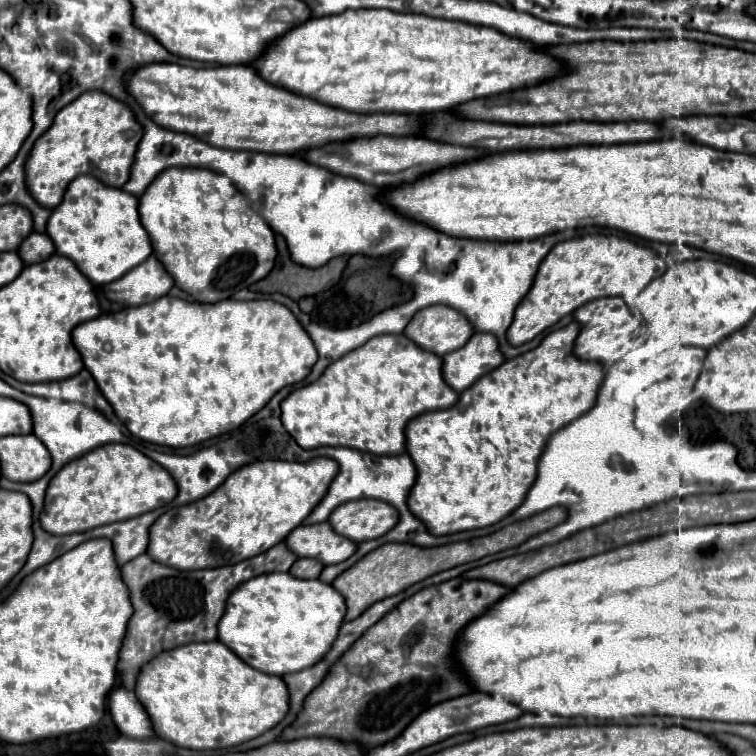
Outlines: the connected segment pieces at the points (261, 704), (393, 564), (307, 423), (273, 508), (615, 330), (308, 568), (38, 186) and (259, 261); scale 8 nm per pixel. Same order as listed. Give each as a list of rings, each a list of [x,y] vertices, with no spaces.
[[[219,640],[163,651],[141,669],[135,693],[161,739],[195,751],[227,749],[251,741],[289,713],[283,679],[249,667]]]
[[[553,507],[547,509],[543,513],[537,513],[529,519],[523,521],[515,521],[491,535],[485,537],[477,537],[477,539],[469,539],[469,541],[459,541],[459,543],[447,543],[441,547],[419,547],[419,545],[411,545],[411,543],[387,543],[381,545],[379,549],[371,551],[369,555],[365,555],[359,563],[355,563],[351,569],[347,569],[343,575],[339,575],[333,581],[333,587],[339,589],[345,597],[347,603],[347,615],[345,621],[357,619],[367,607],[371,607],[373,603],[381,601],[383,597],[393,597],[395,593],[405,591],[407,587],[411,587],[413,583],[419,583],[435,573],[441,573],[445,569],[451,569],[455,565],[463,565],[469,561],[477,561],[481,557],[487,555],[495,555],[499,551],[505,551],[509,547],[517,547],[521,543],[525,543],[527,539],[553,529],[555,525],[563,523],[567,519],[567,509],[565,507]]]
[[[375,335],[365,345],[331,363],[317,381],[291,391],[281,401],[283,427],[303,449],[343,445],[373,455],[405,453],[405,425],[415,415],[453,407],[459,399],[459,393],[443,381],[441,365],[439,355],[421,349],[405,335]]]
[[[317,457],[305,463],[297,461],[255,461],[241,467],[217,487],[211,495],[169,509],[151,527],[147,555],[157,563],[179,569],[207,569],[251,559],[285,537],[303,523],[303,519],[325,497],[339,471],[337,461]]]
[[[621,297],[593,299],[575,311],[575,319],[581,323],[581,333],[575,341],[575,355],[579,359],[599,359],[601,363],[605,361],[605,365],[611,365],[625,357],[627,345],[633,343],[633,339],[635,343],[645,341],[643,325],[633,317],[633,313]]]
[[[297,559],[295,565],[291,567],[291,575],[299,577],[299,579],[317,579],[319,573],[323,571],[323,563],[317,559]]]
[[[85,91],[73,103],[63,107],[63,111],[59,111],[59,115],[55,115],[55,123],[51,125],[51,129],[45,131],[41,139],[37,139],[37,143],[29,155],[29,161],[27,161],[27,187],[29,187],[31,195],[37,199],[37,203],[41,203],[43,207],[49,207],[49,209],[53,209],[61,203],[61,199],[67,191],[67,185],[77,175],[83,175],[83,173],[95,175],[105,185],[123,187],[129,181],[131,165],[135,161],[135,151],[137,151],[141,137],[143,137],[143,125],[135,119],[133,111],[125,103],[117,101],[115,97],[111,97],[103,91]]]
[[[175,167],[159,173],[139,199],[141,223],[147,229],[155,257],[165,265],[175,285],[191,293],[199,303],[217,303],[233,297],[239,289],[245,289],[261,281],[275,263],[275,233],[263,217],[251,207],[251,203],[235,189],[229,177],[213,173],[209,169]]]

